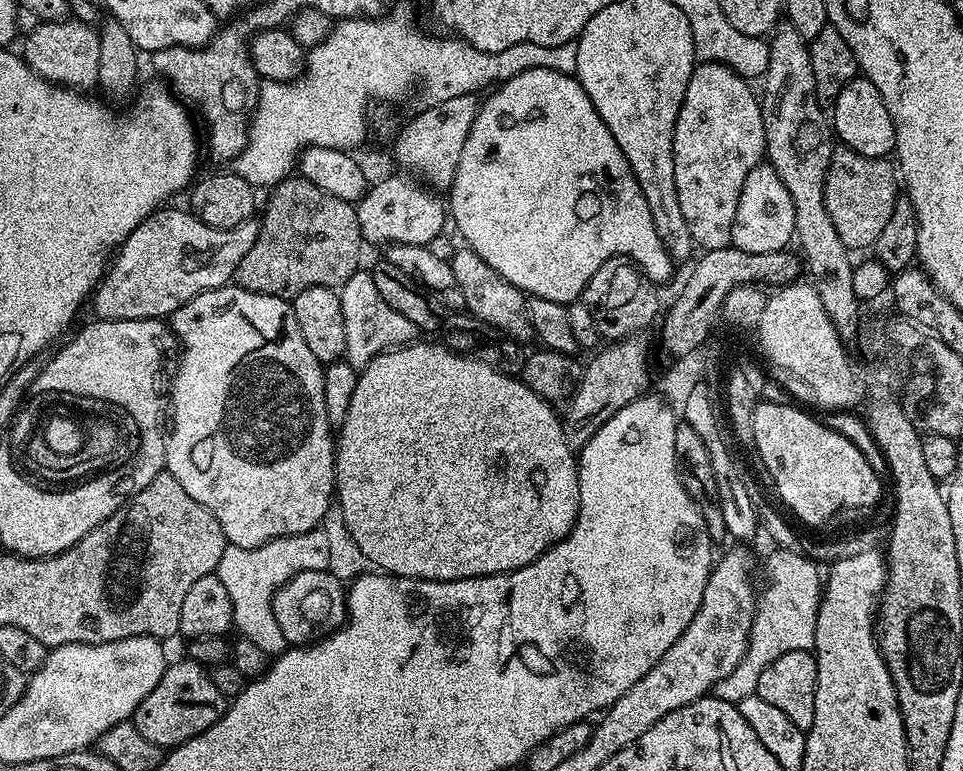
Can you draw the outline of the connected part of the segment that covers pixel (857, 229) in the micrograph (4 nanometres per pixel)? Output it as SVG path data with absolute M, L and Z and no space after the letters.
M843 146L833 151L824 183L824 201L826 211L834 222L834 230L838 230L838 238L842 238L849 250L871 249L875 245L890 214L894 214L896 199L898 172L891 159L866 158Z

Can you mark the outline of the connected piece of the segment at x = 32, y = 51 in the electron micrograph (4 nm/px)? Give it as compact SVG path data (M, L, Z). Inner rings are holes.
M75 18L49 20L38 24L33 33L25 35L22 59L38 75L68 90L92 90L97 87L100 33L91 24Z

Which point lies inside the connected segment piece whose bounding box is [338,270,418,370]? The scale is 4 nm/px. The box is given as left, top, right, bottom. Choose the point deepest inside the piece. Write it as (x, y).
(372, 326)

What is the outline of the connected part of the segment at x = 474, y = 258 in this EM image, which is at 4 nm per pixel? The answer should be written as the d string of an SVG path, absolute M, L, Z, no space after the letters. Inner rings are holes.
M457 247L451 262L454 270L454 282L460 287L464 308L481 325L487 326L489 329L491 329L490 327L497 328L500 331L497 333L503 334L513 342L533 339L530 318L528 317L528 300L525 293L510 282L506 282L502 278L502 274L498 274L498 270L486 266L486 262L482 262L482 258L478 258L478 254L472 248Z

